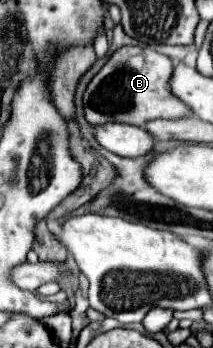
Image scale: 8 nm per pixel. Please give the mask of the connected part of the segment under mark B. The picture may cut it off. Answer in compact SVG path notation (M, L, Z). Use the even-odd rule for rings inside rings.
M138 44L118 48L84 90L84 118L94 126L104 122L144 126L148 120L156 118L186 116L190 108L180 104L180 100L168 92L168 76L172 76L172 68L174 62L150 46Z

